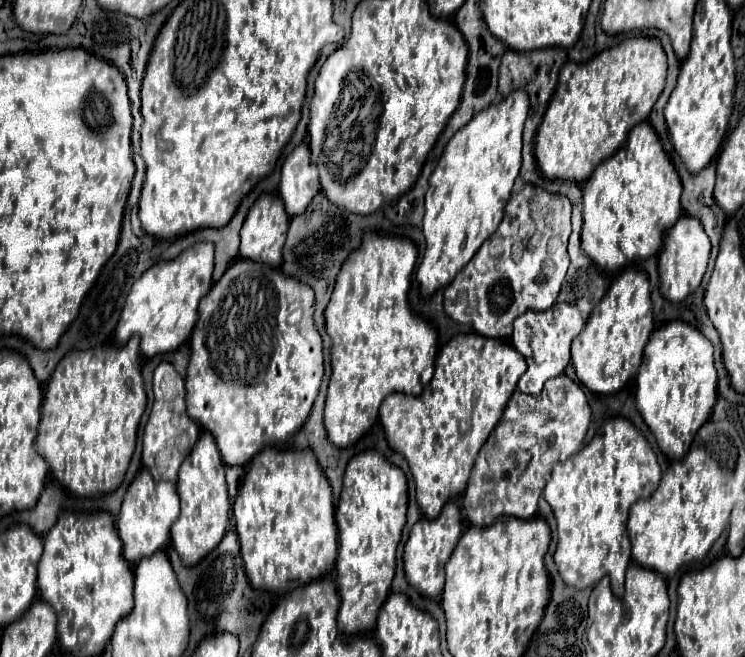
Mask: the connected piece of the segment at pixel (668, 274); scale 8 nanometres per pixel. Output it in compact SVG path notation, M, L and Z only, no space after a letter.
M683 215L671 229L667 229L667 237L663 237L663 249L659 251L661 293L665 299L679 303L699 287L707 269L709 251L711 251L711 241L705 235L705 229L697 217Z

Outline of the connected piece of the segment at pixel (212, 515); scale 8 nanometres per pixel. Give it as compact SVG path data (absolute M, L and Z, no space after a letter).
M203 431L199 435L199 441L193 445L191 453L179 467L177 493L181 497L181 513L177 521L171 525L171 543L185 565L195 565L219 545L225 531L229 529L231 501L227 495L225 465L219 457L219 449L211 433Z

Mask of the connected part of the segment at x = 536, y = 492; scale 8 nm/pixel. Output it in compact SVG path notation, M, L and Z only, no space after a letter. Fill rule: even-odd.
M565 373L549 379L547 387L539 395L535 395L533 399L515 391L509 405L505 407L501 421L497 423L497 427L489 435L487 443L481 447L479 457L475 461L475 467L471 471L469 485L467 485L467 491L463 497L463 509L467 513L467 519L473 525L491 525L499 515L515 515L521 519L535 517L537 515L537 501L543 493L543 487L545 487L547 477L551 473L551 467L557 461L573 457L581 449L581 443L583 443L587 427L589 427L589 419L591 419L591 409L589 409L585 393ZM525 401L529 405L527 411L519 411L519 403L525 403Z

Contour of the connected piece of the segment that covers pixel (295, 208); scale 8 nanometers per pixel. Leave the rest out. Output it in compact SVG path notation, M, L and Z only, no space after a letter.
M301 143L287 155L281 165L279 195L285 203L287 213L293 217L307 209L315 193L319 193L317 165L311 161L309 147Z

